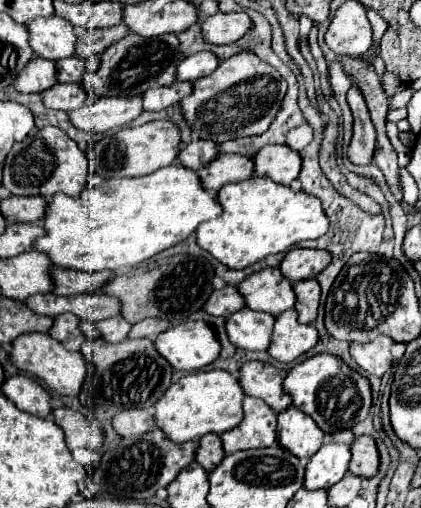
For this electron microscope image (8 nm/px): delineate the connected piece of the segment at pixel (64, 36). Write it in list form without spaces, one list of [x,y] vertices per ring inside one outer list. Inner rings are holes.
[[[38,17],[28,25],[30,47],[38,57],[44,59],[62,59],[74,55],[76,33],[70,23],[60,17]]]

